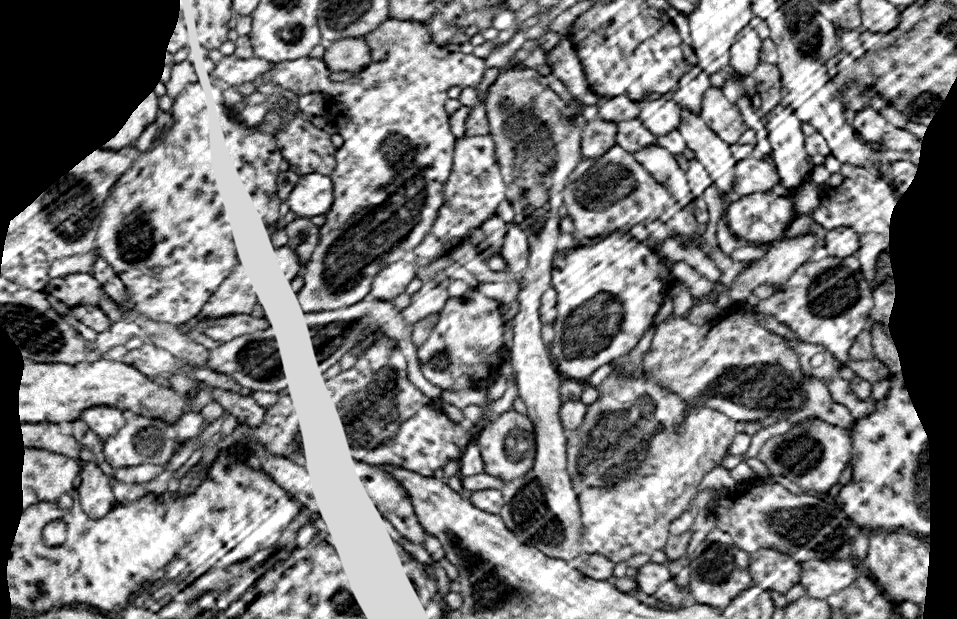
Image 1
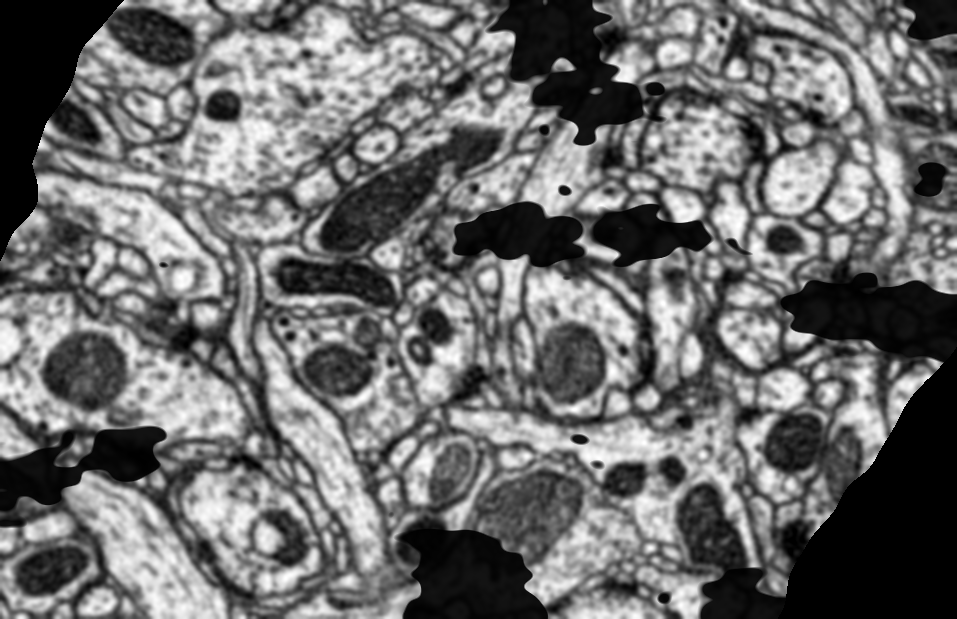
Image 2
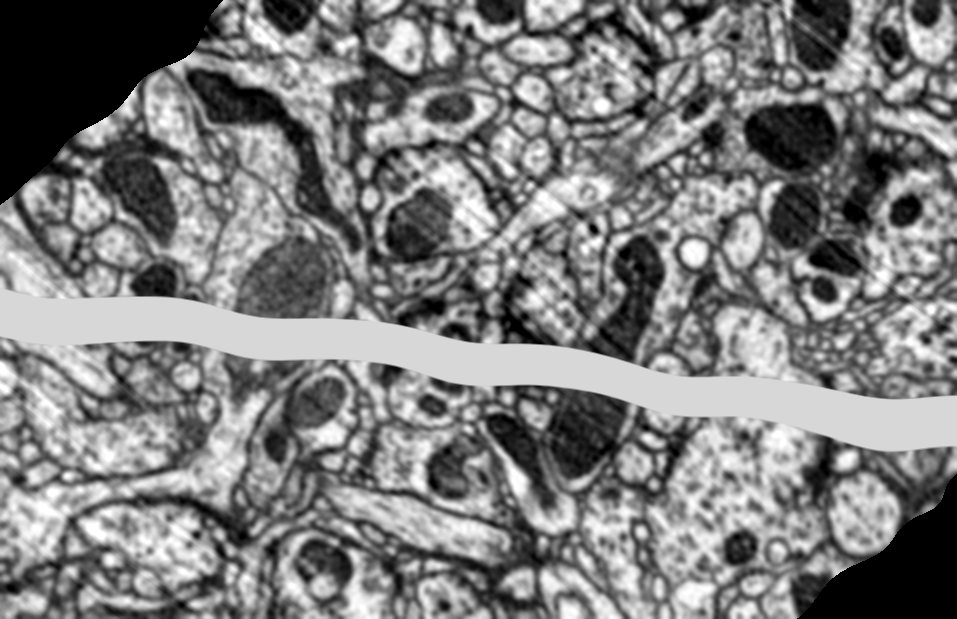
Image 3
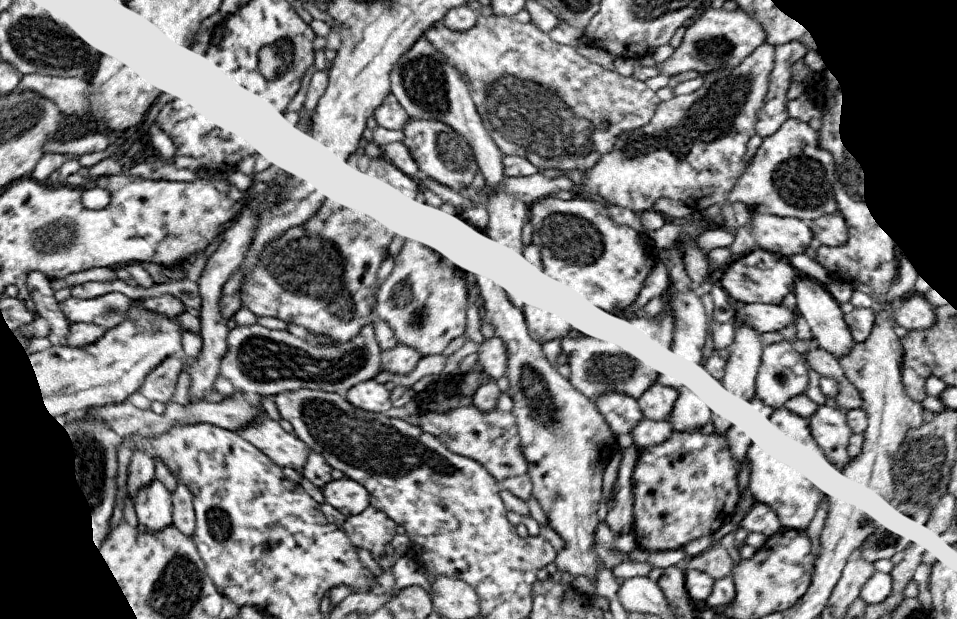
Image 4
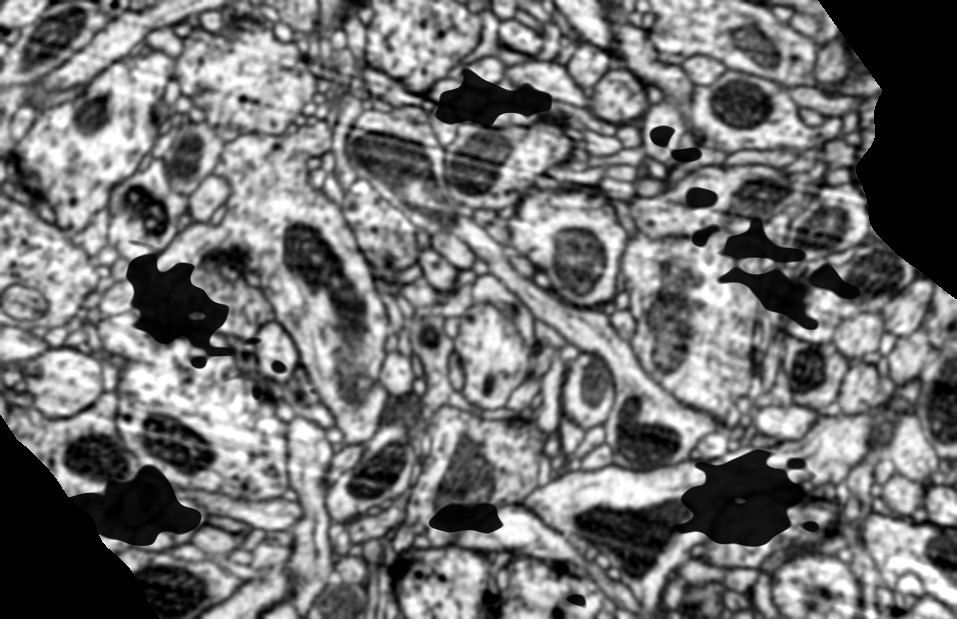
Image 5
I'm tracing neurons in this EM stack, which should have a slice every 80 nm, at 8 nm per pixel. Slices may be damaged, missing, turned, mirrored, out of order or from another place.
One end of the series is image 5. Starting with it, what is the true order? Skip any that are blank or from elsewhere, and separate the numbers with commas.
5, 1, 4, 2, 3

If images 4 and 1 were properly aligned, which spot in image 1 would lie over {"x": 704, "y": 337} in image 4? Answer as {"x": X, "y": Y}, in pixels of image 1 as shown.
{"x": 682, "y": 174}

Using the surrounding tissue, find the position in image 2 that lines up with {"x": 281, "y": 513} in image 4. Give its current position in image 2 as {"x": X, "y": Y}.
{"x": 304, "y": 123}

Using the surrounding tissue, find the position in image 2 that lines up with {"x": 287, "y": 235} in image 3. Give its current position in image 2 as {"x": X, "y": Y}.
{"x": 581, "y": 510}

